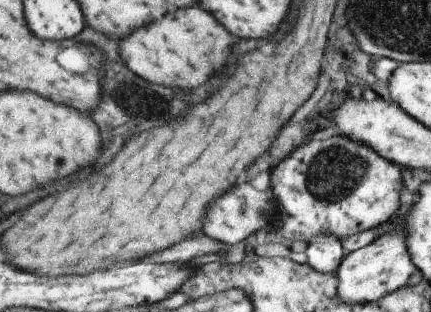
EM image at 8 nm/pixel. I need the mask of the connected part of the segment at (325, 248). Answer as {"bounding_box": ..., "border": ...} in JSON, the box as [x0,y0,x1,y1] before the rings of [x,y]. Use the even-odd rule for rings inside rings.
{"bounding_box":[307,234,345,274],"border":[[[323,234],[308,242],[307,263],[322,274],[335,274],[345,257],[342,243],[335,236]]]}

